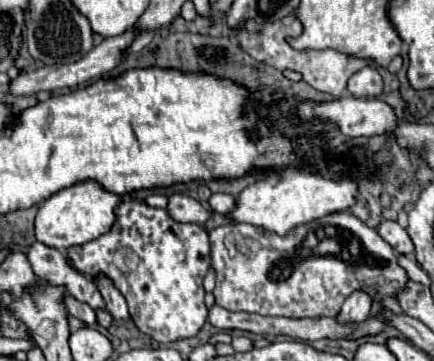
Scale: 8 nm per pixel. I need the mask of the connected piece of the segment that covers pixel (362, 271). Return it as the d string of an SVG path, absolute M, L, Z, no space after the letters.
M347 211L327 215L325 219L317 219L301 227L293 227L293 231L283 237L247 223L231 223L211 229L209 239L211 265L217 273L217 285L213 291L215 303L229 311L247 311L271 317L335 317L341 309L341 303L355 289L369 291L373 301L381 303L385 295L395 297L397 289L409 281L407 273L397 263L393 247L383 241L375 229L369 229L361 219Z

